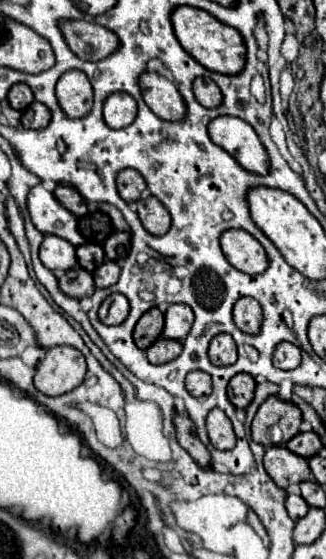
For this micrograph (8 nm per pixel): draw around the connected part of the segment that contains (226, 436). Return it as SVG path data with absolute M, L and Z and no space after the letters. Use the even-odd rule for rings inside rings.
M218 407L208 413L208 417L206 417L206 429L208 429L210 443L216 449L228 451L228 449L232 449L236 445L236 435L232 431L232 423L224 415L224 411L220 411Z

